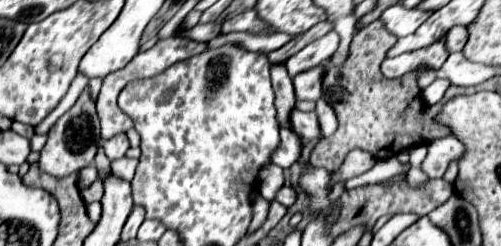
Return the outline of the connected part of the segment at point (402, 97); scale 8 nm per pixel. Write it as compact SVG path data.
M371 22L353 34L349 56L343 64L335 66L327 62L327 74L323 74L323 92L327 94L325 98L333 104L339 126L331 138L325 138L315 146L315 150L311 152L311 166L337 170L345 154L353 148L363 148L377 160L387 160L411 146L417 146L421 142L429 144L431 140L443 138L451 132L447 126L439 126L435 122L435 114L439 112L441 102L427 106L421 98L417 80L423 72L435 68L421 66L413 72L403 74L401 78L383 76L381 62L387 58L387 52L395 46L395 42L397 38L389 34L381 22Z

